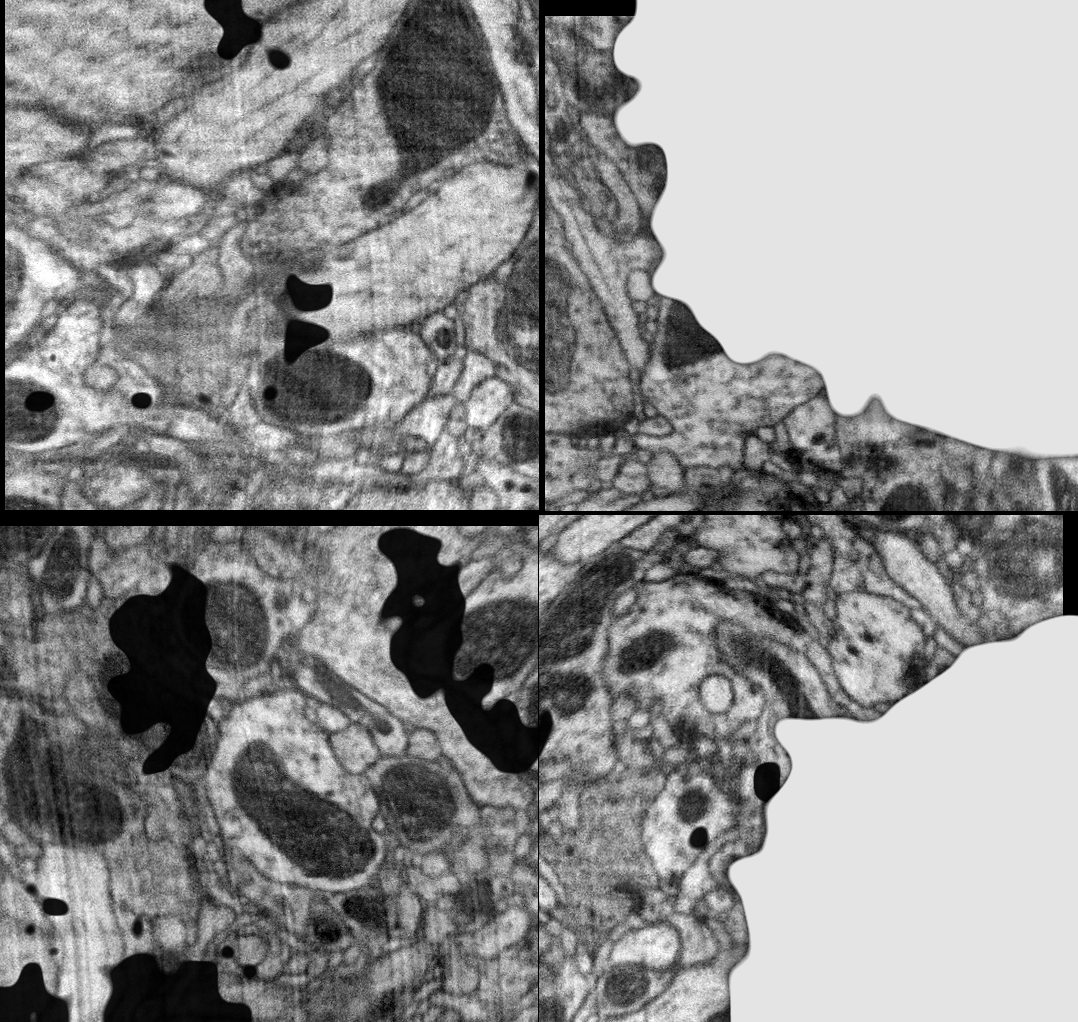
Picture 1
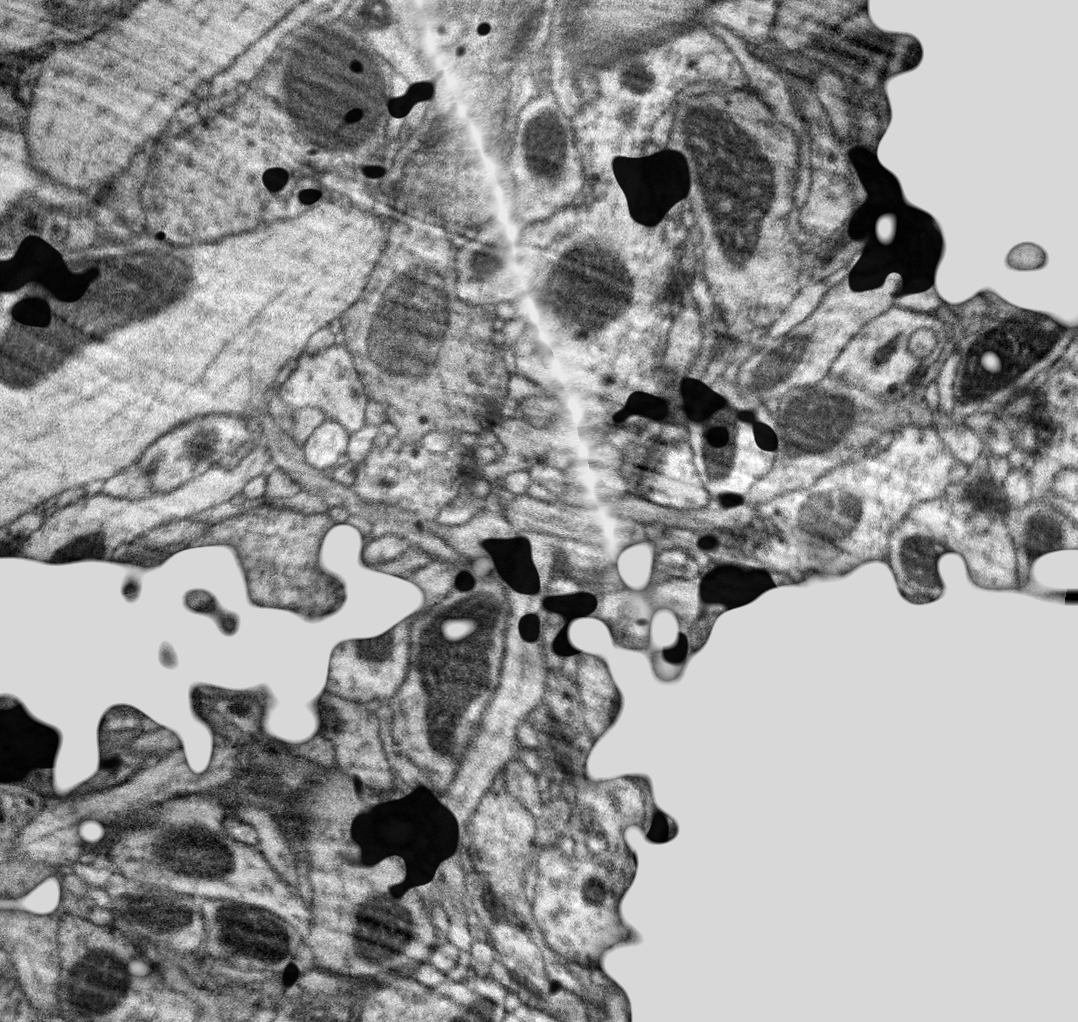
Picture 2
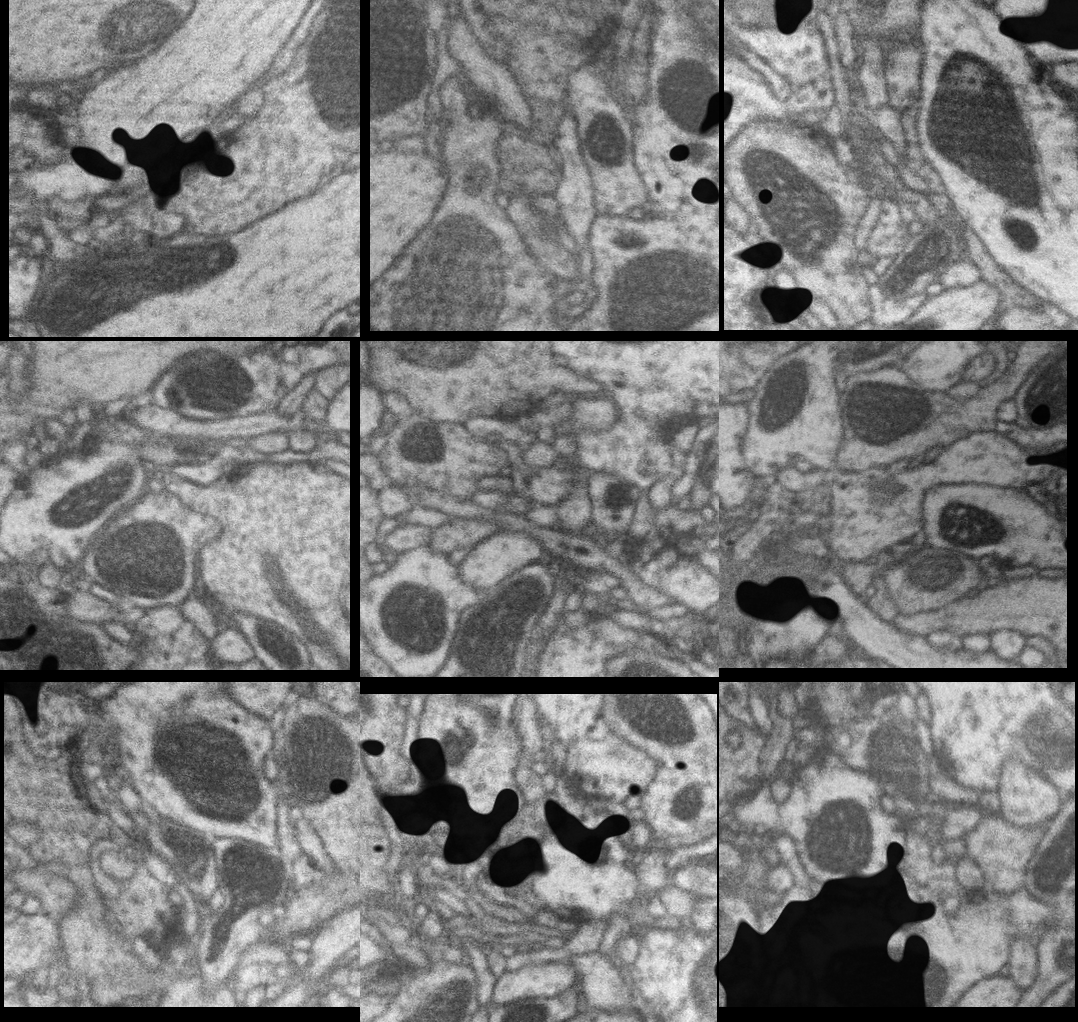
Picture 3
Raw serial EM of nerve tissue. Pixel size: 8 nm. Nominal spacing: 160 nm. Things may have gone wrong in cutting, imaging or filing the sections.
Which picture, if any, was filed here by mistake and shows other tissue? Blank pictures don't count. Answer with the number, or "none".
none

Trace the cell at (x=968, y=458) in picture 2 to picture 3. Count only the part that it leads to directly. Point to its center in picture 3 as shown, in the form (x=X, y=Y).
(x=1053, y=436)

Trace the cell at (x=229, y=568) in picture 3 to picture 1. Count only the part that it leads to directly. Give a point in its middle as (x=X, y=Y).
(x=368, y=585)

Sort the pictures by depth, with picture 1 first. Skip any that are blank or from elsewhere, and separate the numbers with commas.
1, 3, 2

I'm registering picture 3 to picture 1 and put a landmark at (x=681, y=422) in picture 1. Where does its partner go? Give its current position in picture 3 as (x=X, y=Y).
(x=606, y=407)

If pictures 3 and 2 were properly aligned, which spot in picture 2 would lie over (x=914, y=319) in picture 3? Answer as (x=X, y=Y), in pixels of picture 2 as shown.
(x=834, y=301)

